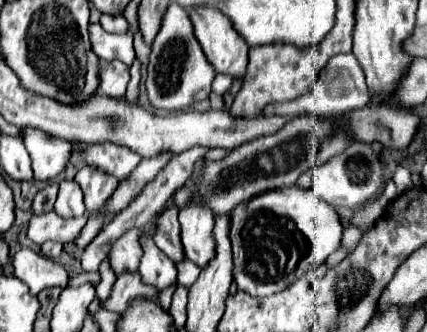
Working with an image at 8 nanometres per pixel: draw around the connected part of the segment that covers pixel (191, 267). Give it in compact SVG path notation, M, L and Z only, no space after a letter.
M185 260L185 262L177 264L177 270L179 270L177 280L179 280L179 284L181 284L181 286L185 286L185 288L191 288L191 286L193 286L193 282L197 280L199 272L201 272L201 268L197 268L197 266L195 266L193 262L189 262L189 260Z

